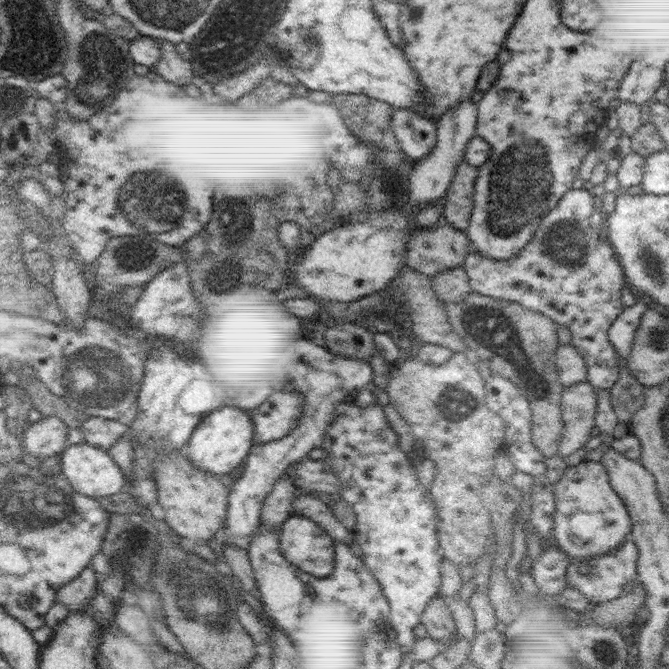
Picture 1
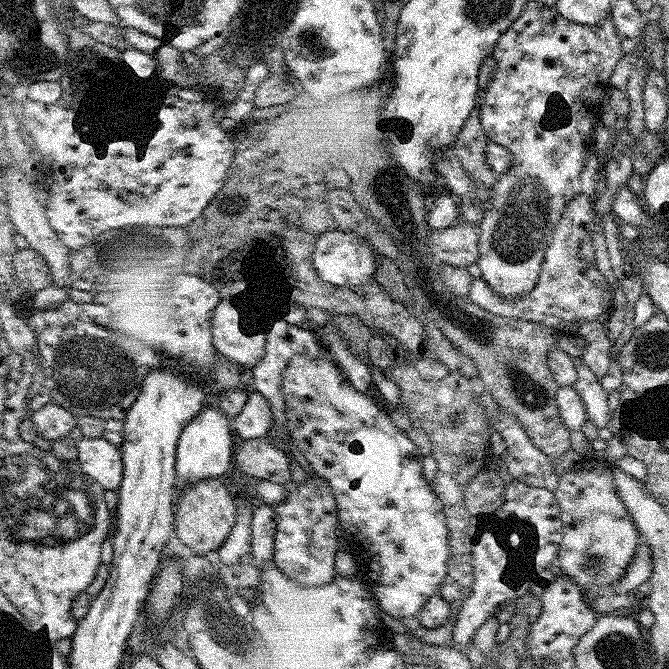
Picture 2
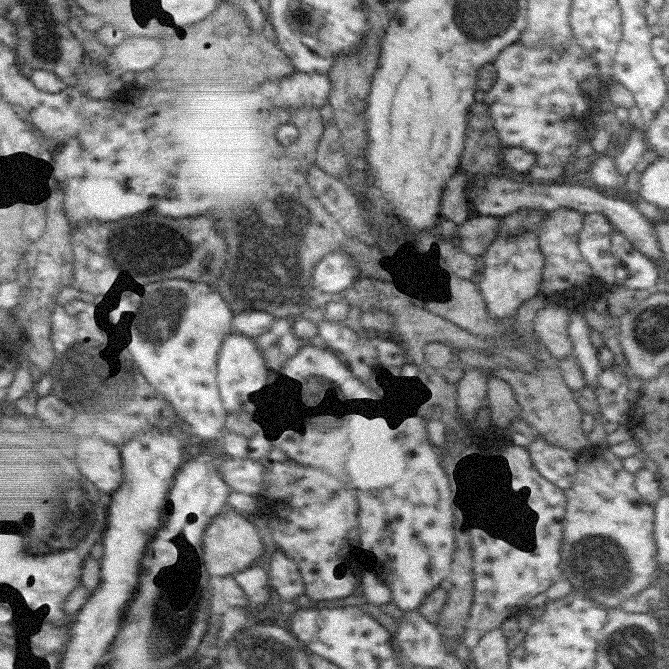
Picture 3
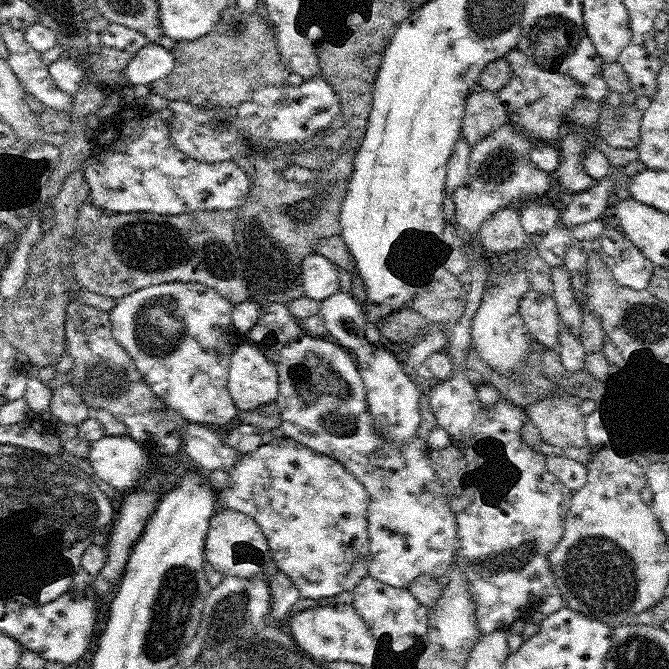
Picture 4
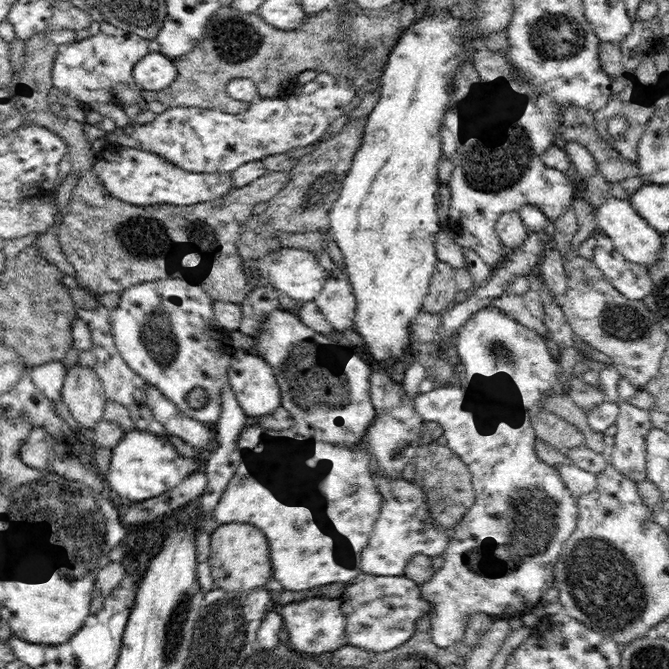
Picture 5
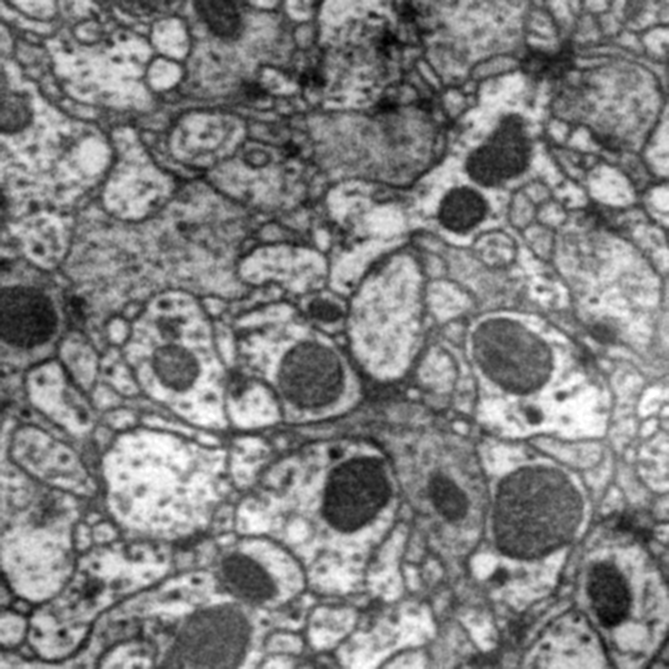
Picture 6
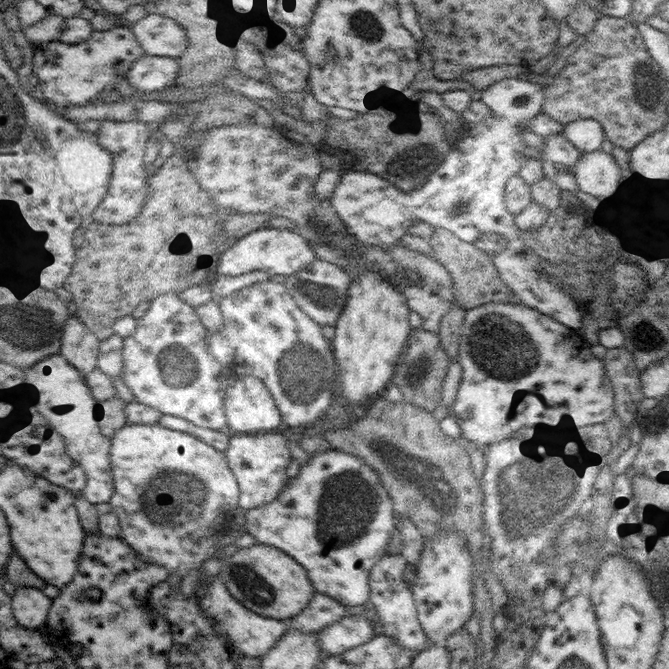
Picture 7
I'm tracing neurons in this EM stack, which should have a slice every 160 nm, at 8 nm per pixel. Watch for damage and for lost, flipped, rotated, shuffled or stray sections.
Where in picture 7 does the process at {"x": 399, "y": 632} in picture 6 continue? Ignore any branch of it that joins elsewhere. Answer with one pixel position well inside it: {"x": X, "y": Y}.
{"x": 384, "y": 656}

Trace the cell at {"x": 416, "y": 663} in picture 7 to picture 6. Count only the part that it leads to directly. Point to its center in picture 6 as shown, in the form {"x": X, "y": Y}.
{"x": 406, "y": 668}

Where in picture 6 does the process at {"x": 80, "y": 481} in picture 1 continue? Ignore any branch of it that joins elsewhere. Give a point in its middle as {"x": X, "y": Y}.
{"x": 158, "y": 487}

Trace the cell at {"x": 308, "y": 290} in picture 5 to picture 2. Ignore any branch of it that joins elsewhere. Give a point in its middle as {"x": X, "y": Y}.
{"x": 343, "y": 261}

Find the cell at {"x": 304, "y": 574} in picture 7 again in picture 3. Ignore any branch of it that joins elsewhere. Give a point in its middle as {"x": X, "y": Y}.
{"x": 234, "y": 543}

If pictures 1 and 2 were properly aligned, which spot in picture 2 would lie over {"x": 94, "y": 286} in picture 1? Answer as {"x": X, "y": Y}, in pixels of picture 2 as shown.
{"x": 82, "y": 286}

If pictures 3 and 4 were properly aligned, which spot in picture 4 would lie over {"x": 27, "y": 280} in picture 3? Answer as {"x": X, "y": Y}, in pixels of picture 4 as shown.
{"x": 30, "y": 280}

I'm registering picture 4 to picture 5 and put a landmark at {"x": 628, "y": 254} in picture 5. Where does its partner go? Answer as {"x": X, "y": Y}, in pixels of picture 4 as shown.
{"x": 636, "y": 237}

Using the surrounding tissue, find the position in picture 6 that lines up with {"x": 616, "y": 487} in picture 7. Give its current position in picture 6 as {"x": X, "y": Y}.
{"x": 619, "y": 504}

